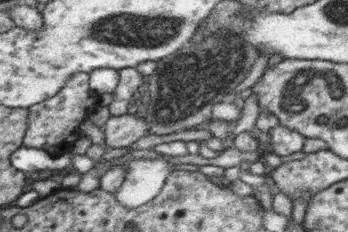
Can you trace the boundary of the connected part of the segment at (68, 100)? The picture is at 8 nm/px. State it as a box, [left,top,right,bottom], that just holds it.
[24,73,100,155]

